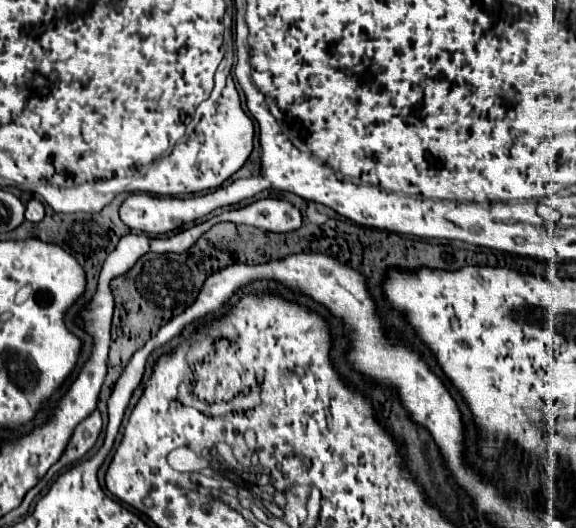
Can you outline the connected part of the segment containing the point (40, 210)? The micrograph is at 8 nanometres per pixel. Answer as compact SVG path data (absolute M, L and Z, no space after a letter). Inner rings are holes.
M30 199L26 205L26 219L38 223L42 221L42 217L44 217L44 205L38 199Z

